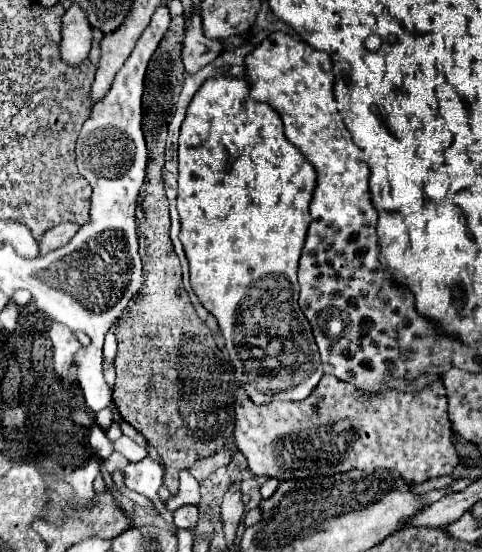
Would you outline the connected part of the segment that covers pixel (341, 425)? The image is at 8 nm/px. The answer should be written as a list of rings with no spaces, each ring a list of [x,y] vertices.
[[[324,374],[316,390],[302,402],[282,402],[272,400],[270,404],[256,406],[250,398],[236,402],[236,428],[234,438],[240,452],[248,460],[248,468],[254,476],[290,480],[308,476],[326,476],[348,470],[374,470],[374,468],[394,468],[402,472],[406,480],[422,484],[428,478],[450,474],[458,464],[458,454],[452,444],[452,424],[446,412],[446,388],[438,380],[426,386],[422,392],[400,392],[386,390],[376,396],[362,396],[354,386],[338,380],[336,376]]]

